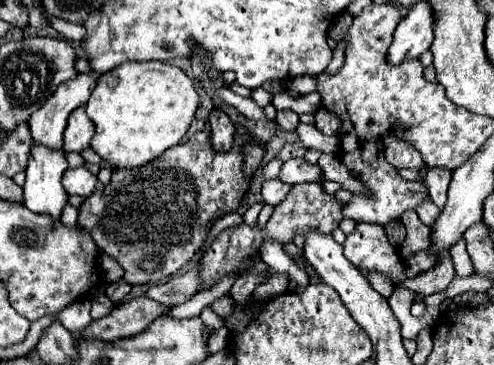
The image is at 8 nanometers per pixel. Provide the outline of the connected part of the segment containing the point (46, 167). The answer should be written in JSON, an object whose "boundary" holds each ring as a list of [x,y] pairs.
{"boundary":[[[32,143],[26,185],[24,185],[24,205],[38,213],[52,217],[54,223],[60,221],[64,207],[68,205],[68,193],[62,187],[62,175],[68,169],[62,151],[44,149]]]}

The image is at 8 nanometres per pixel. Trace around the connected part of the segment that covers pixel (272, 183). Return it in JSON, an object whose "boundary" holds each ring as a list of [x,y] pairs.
{"boundary":[[[270,179],[270,181],[264,181],[264,187],[262,187],[262,201],[266,205],[278,205],[286,193],[290,191],[290,185],[278,181],[278,179]]]}

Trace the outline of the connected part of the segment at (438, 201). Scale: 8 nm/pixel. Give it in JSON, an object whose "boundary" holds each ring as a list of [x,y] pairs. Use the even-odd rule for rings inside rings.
{"boundary":[[[430,167],[424,173],[424,183],[428,189],[430,199],[434,201],[434,205],[438,205],[440,209],[444,209],[446,201],[448,201],[448,185],[450,185],[450,171],[448,169],[440,169],[440,167]]]}

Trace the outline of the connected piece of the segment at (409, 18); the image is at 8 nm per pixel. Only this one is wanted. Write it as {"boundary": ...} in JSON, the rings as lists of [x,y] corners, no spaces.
{"boundary":[[[428,1],[412,5],[408,15],[398,23],[394,43],[388,49],[390,63],[402,63],[406,59],[420,57],[434,41],[434,9]]]}

